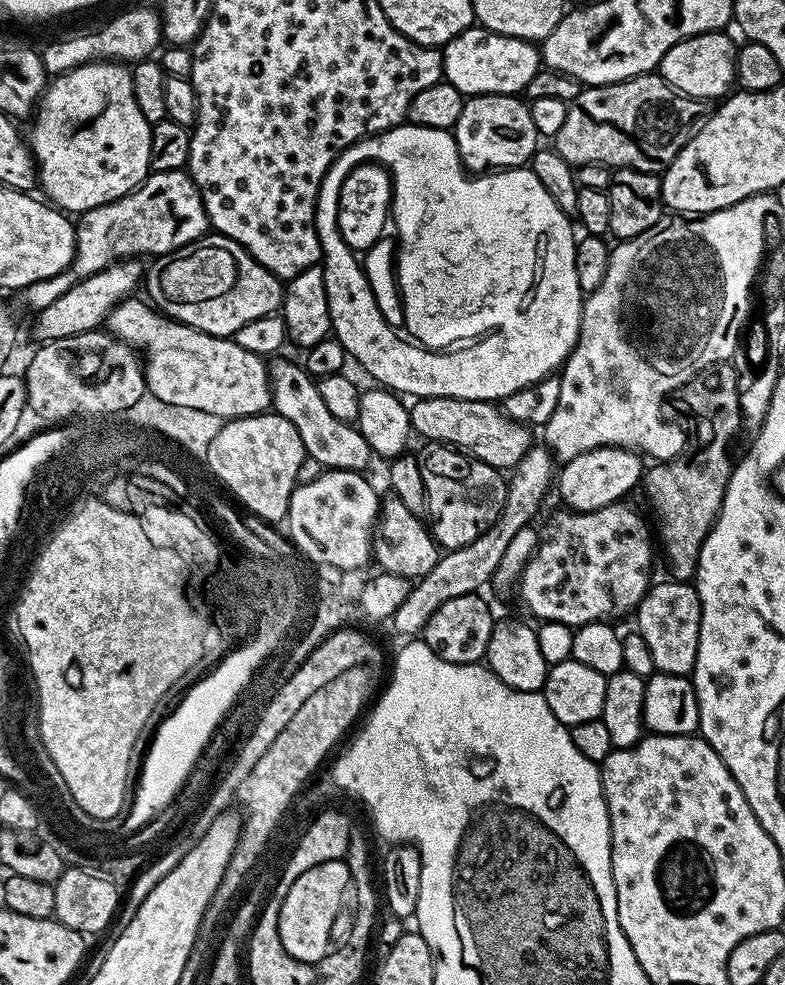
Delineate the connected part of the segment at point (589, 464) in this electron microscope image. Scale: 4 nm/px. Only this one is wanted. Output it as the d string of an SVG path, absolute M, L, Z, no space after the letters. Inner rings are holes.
M595 448L567 461L558 472L560 496L573 512L593 512L602 506L623 501L632 487L641 483L646 464L641 453L630 448Z

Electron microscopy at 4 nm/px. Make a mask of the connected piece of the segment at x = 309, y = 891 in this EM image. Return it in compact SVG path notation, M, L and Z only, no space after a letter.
M344 860L322 862L306 870L306 874L298 874L294 884L290 886L289 893L286 894L285 901L282 902L278 918L278 934L290 958L316 965L329 953L330 945L333 943L332 927L336 924L336 915L340 912L344 891L347 888L349 891L352 883L352 875Z

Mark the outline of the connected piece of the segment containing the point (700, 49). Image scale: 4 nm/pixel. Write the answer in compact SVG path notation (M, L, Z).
M727 31L703 32L680 40L660 59L658 74L671 88L693 100L719 101L733 91L736 84L737 45L732 45Z

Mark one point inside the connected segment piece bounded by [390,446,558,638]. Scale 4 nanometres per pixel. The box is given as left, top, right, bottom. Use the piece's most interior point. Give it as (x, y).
(461, 570)

